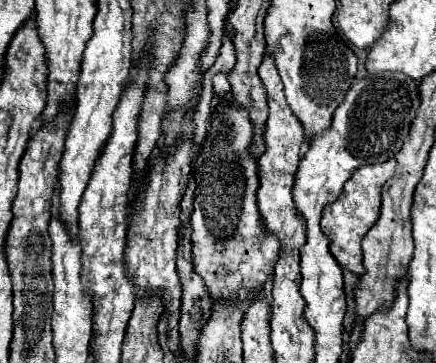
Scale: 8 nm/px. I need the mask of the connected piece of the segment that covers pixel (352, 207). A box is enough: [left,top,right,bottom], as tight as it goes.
[321,160,397,276]

